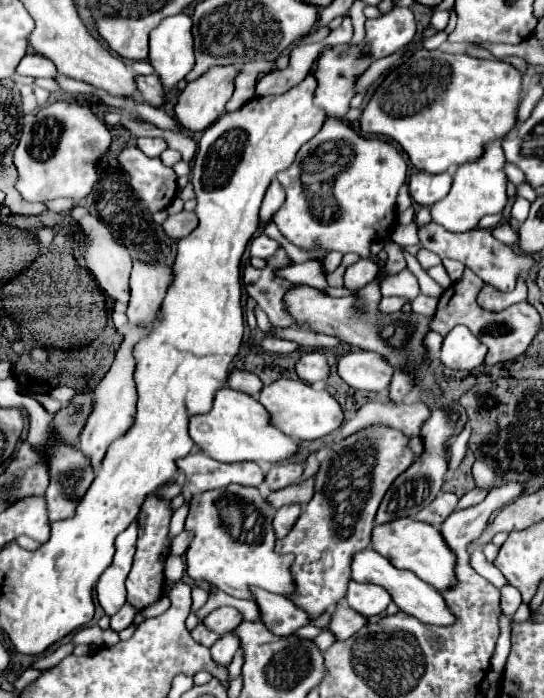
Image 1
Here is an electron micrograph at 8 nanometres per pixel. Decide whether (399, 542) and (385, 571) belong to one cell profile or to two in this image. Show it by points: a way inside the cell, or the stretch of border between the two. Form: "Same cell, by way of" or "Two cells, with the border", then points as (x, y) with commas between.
Two cells, with the border (370, 547), (388, 559), (392, 565), (400, 569), (413, 571), (417, 576), (420, 576), (420, 579), (432, 584), (432, 587), (441, 592)

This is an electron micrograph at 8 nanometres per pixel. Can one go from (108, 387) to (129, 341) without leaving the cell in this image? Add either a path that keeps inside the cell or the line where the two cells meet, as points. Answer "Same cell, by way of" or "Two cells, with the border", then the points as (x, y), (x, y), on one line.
Same cell, by way of (120, 364)

